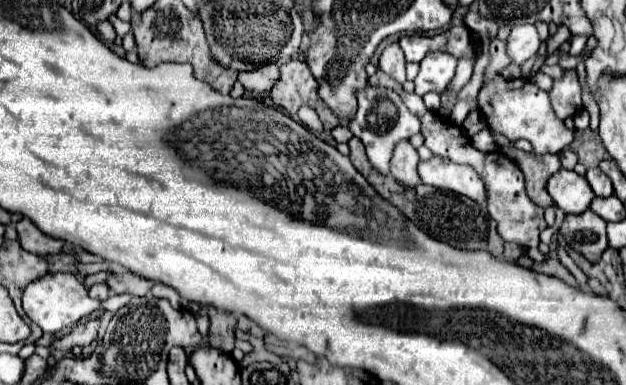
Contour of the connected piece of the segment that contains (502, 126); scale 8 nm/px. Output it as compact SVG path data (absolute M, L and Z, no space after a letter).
M501 75L493 77L483 85L479 91L479 107L485 115L487 125L493 131L503 133L511 143L517 139L527 139L533 145L537 155L545 153L559 153L573 141L573 131L565 129L563 123L555 117L549 97L529 79L503 79Z

